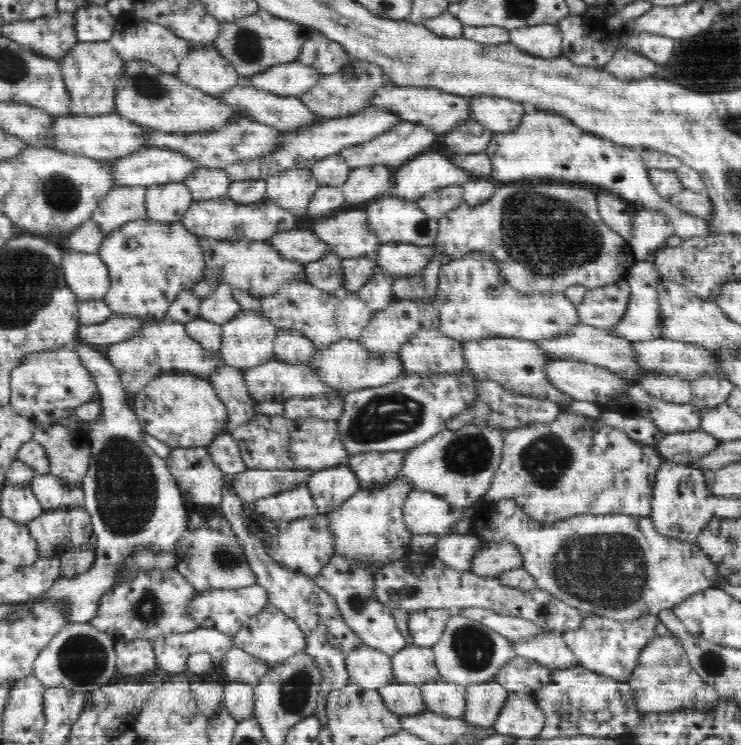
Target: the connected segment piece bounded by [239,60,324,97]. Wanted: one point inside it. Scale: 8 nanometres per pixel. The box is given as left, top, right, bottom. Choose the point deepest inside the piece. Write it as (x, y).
(294, 79)

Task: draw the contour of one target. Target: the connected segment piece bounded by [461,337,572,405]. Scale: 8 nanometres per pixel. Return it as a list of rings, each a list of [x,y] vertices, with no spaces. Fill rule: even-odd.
[[[495,337],[480,341],[469,341],[468,343],[462,342],[461,347],[467,364],[466,370],[470,371],[472,375],[476,375],[476,378],[483,383],[488,384],[494,381],[512,393],[550,400],[559,405],[572,401],[572,397],[560,391],[560,389],[556,389],[546,379],[544,366],[552,358],[542,347],[539,347],[536,341]]]

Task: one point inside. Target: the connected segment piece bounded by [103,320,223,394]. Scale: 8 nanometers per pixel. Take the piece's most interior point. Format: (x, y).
(161, 347)

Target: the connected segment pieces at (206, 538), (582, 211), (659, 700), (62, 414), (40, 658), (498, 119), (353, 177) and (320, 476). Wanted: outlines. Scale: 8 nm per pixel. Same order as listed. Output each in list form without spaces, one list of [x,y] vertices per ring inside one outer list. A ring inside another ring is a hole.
[[[212,514],[202,523],[202,527],[180,538],[172,551],[176,556],[176,570],[184,579],[194,585],[199,593],[211,589],[234,590],[246,588],[256,583],[256,576],[248,565],[243,549],[232,532],[230,523],[222,514]]]
[[[524,180],[520,182],[501,183],[500,186],[495,188],[492,197],[482,205],[469,206],[464,203],[456,209],[448,211],[442,218],[439,218],[439,232],[434,245],[437,250],[443,252],[446,259],[462,258],[462,256],[466,256],[466,254],[472,252],[489,256],[499,266],[500,276],[502,276],[514,290],[522,294],[564,292],[569,286],[574,285],[582,285],[587,289],[611,285],[612,283],[626,279],[630,268],[638,261],[632,252],[632,247],[629,245],[629,242],[608,227],[602,220],[598,210],[596,194],[592,194],[588,188],[568,186],[568,184],[540,184],[540,182],[524,182]]]
[[[656,635],[644,646],[638,665],[626,683],[634,691],[636,709],[641,714],[672,712],[682,708],[714,710],[720,697],[714,687],[693,671],[688,654],[680,642],[668,635]]]
[[[72,345],[28,354],[10,374],[10,402],[35,425],[50,425],[74,414],[77,406],[98,400],[98,387]]]
[[[88,622],[66,623],[38,653],[33,676],[45,687],[63,686],[86,693],[113,682],[117,672],[116,639]]]
[[[497,97],[470,98],[471,121],[480,122],[494,133],[508,133],[518,129],[527,105]]]
[[[386,165],[363,166],[351,169],[349,177],[341,188],[346,202],[360,204],[366,200],[395,196],[393,169]]]
[[[348,465],[316,471],[307,482],[315,509],[319,514],[338,508],[358,489],[362,488],[356,474]]]

